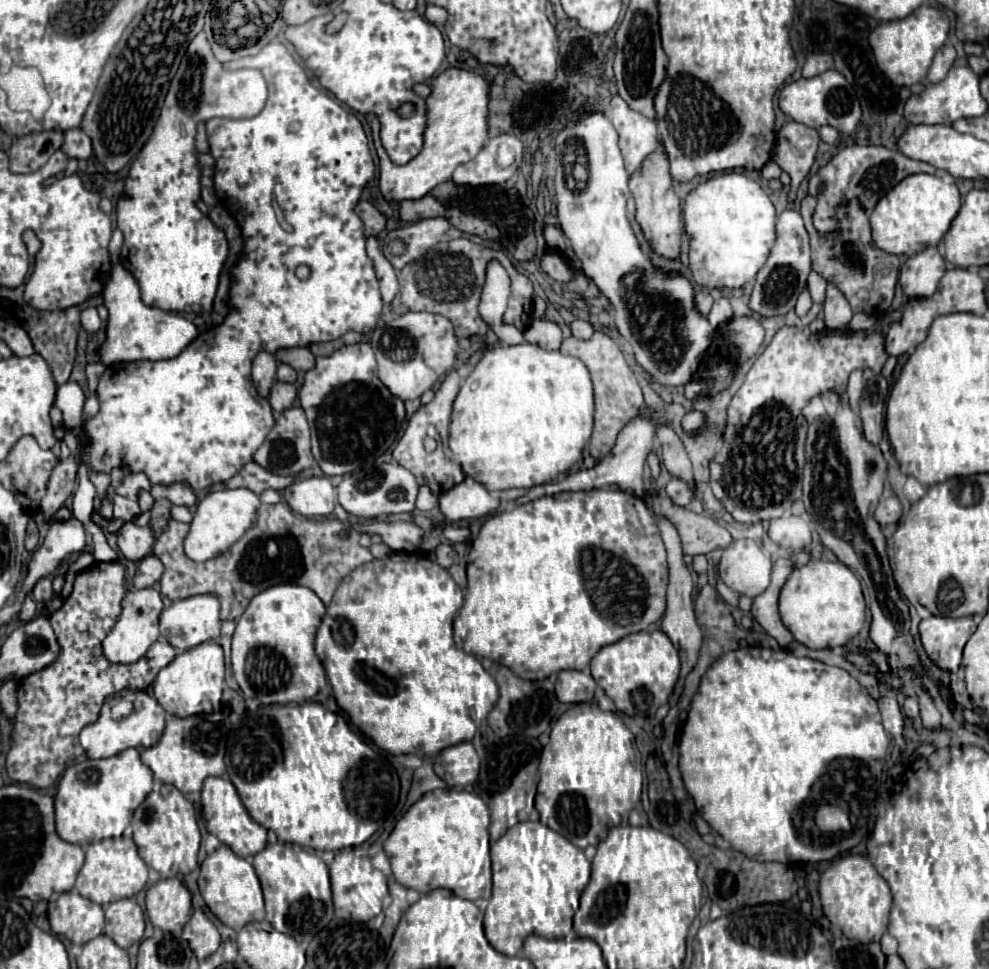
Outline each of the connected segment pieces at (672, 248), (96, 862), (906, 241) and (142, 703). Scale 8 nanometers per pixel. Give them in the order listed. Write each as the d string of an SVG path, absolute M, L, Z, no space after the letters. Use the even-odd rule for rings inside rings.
M659 141L657 143L657 151L653 151L653 155L649 155L649 159L645 159L645 163L641 163L641 171L635 171L629 179L629 189L635 197L635 205L637 205L637 221L645 233L645 237L651 241L651 247L665 255L665 257L679 257L681 249L679 249L679 227L683 227L681 221L681 205L679 205L679 197L675 195L673 189L673 179L669 175L669 159L665 155L665 147Z
M131 837L103 839L87 847L85 865L77 875L75 889L79 891L79 895L85 895L85 899L93 899L93 903L107 905L113 899L125 899L125 897L137 895L147 885L147 873L149 873L149 867L139 857Z
M917 173L905 177L897 183L871 211L871 229L873 241L879 249L893 253L893 255L915 255L925 247L937 245L951 221L959 213L961 195L953 181L947 181L939 175Z
M121 691L111 695L105 701L99 719L81 731L81 745L89 759L103 759L113 757L129 747L153 747L161 737L163 729L165 711L155 697L147 695L145 691Z

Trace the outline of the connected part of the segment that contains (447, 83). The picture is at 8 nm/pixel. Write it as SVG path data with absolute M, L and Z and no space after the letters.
M449 67L433 83L433 93L427 97L427 131L425 145L417 157L407 165L395 165L387 157L375 127L375 149L379 155L379 189L387 201L421 199L433 187L451 179L451 173L459 163L473 159L487 141L487 117L489 117L489 81L473 71Z

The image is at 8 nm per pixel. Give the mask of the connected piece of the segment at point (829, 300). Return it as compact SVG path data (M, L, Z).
M831 283L827 285L823 313L825 313L827 331L843 331L843 333L849 333L849 335L853 333L847 327L847 301L841 295L841 291L837 291L837 287L833 287Z

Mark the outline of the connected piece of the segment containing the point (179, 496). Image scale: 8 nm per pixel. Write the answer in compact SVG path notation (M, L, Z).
M171 483L167 487L163 485L151 485L151 491L149 491L155 499L159 497L165 497L169 499L173 505L185 505L185 507L193 507L197 503L197 497L193 493L193 489L185 483Z

